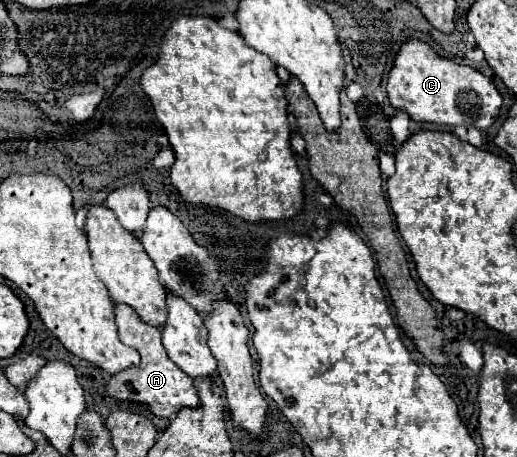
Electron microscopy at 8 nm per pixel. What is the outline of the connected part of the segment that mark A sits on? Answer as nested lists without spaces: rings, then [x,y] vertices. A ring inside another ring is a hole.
[[[116,305],[116,325],[118,325],[118,333],[124,337],[124,345],[136,349],[142,357],[142,363],[138,367],[132,367],[124,373],[110,377],[110,381],[106,383],[108,395],[112,395],[118,401],[148,405],[148,411],[160,419],[168,419],[176,415],[182,407],[190,407],[190,409],[200,407],[200,397],[194,387],[194,381],[170,361],[160,341],[160,331],[156,327],[150,327],[144,321],[140,321],[138,315],[132,311],[132,307],[126,305]]]

